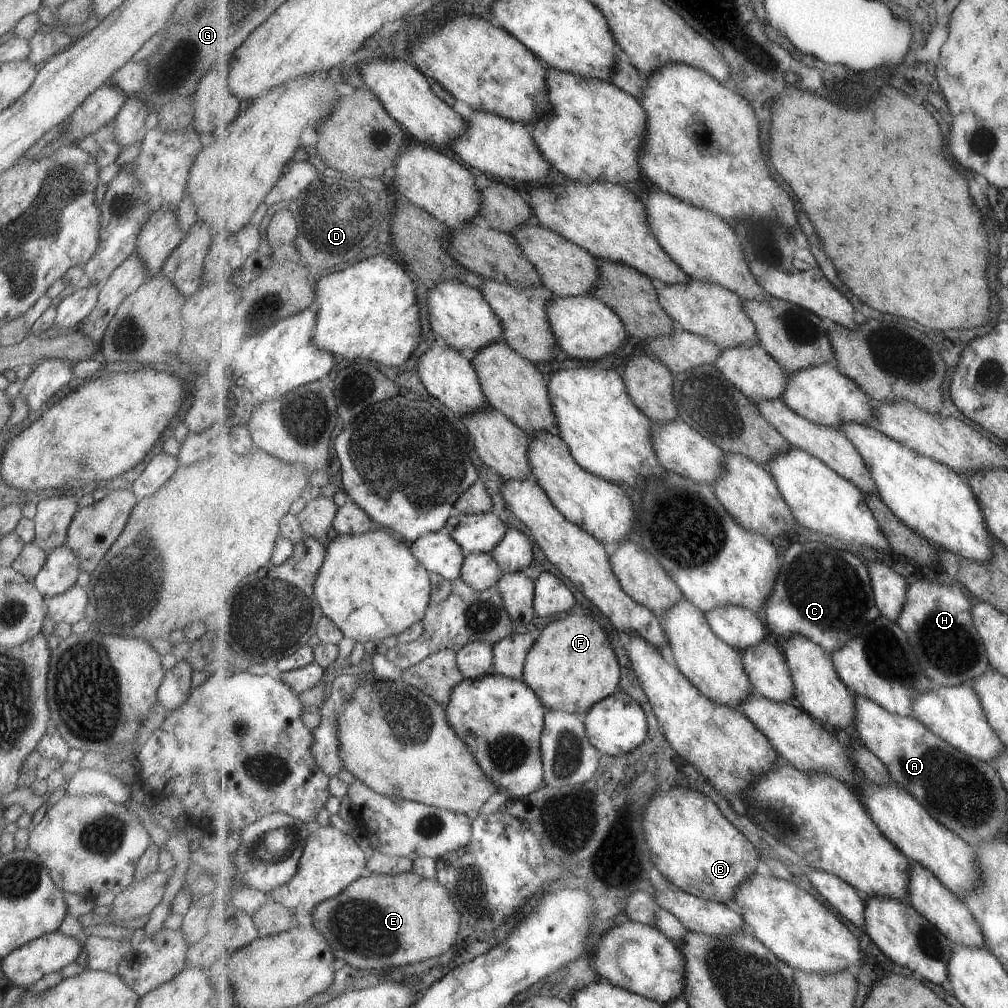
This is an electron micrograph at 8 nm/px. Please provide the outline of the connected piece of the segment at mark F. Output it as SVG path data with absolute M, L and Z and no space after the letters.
M573 614L554 620L542 630L528 652L523 680L540 696L547 709L585 716L595 703L619 690L621 675L617 654L600 622Z

